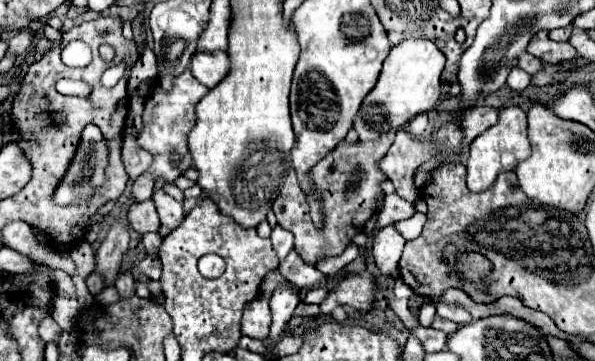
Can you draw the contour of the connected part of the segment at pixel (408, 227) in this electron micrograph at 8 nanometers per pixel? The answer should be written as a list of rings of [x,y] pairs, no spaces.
[[[417,211],[410,219],[396,222],[396,229],[406,241],[409,241],[420,235],[426,221],[427,215]]]

